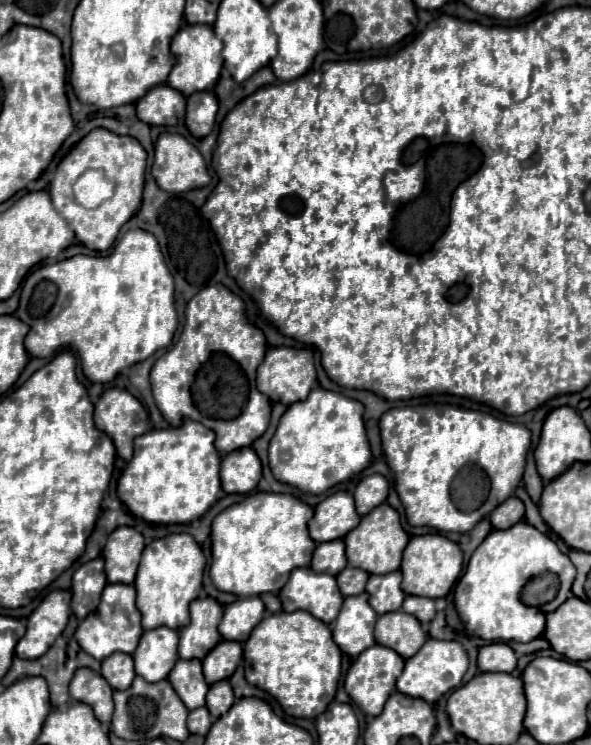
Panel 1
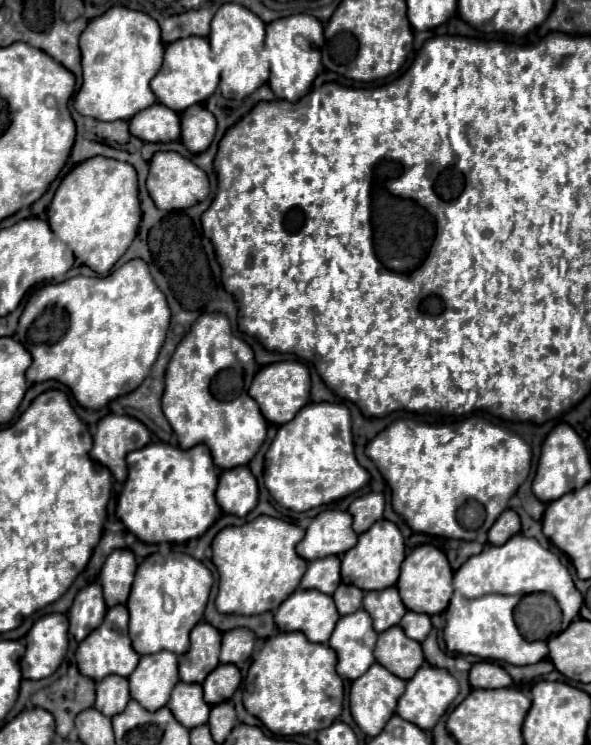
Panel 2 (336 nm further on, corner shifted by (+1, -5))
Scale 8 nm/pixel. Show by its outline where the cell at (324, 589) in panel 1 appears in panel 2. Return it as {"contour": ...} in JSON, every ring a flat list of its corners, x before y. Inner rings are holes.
{"contour":[[296,589,276,611,278,631,300,631,312,643,326,643,340,619,330,595]]}

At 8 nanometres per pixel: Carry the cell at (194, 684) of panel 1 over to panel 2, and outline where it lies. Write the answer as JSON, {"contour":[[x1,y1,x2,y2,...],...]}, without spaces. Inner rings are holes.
{"contour":[[180,681,174,691,172,691,172,697,166,705,172,715,176,715,176,719,192,729,192,727,200,727,208,721,208,703,204,703,204,697,202,697,202,685,198,683,184,683]]}

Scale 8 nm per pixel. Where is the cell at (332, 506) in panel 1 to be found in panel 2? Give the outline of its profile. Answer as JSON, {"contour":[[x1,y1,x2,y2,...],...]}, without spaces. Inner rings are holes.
{"contour":[[322,511,312,519,306,537,296,545,302,559,314,561,320,557,342,555,352,549,358,535,352,531,352,515,346,511]]}

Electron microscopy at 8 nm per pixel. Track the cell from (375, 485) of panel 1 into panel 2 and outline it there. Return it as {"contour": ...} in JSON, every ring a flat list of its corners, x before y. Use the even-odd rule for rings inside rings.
{"contour":[[368,493,354,499,348,507,348,513,354,517,352,529,360,535,372,527,372,523,382,519,384,513,384,495,382,493]]}

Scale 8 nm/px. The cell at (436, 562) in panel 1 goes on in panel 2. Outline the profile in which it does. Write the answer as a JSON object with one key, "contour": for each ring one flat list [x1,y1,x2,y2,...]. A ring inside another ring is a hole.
{"contour":[[420,545,412,549,410,555,406,555,402,563,402,573,400,573,396,587,408,611,426,613,426,615,442,613,448,607,452,591,454,591,452,589,452,569,450,569,446,555,440,549,436,549,434,545]]}

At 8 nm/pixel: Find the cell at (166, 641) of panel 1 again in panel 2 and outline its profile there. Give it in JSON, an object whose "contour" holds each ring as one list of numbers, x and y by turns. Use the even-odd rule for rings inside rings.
{"contour":[[170,651,142,655,138,667,128,677,130,697,148,711,158,711,170,699,178,677,178,657]]}

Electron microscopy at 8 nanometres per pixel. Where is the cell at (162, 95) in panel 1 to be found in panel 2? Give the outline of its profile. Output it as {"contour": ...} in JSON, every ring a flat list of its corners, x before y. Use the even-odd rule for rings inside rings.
{"contour":[[154,103,130,119,130,133,146,143,170,143,180,137,178,113]]}

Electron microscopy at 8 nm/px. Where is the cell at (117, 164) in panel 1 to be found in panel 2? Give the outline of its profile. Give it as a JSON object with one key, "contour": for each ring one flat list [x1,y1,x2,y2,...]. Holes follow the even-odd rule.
{"contour":[[92,157,76,165,60,183,48,207,48,223,54,235,68,243,76,259,104,275,126,253,138,233,142,213,136,171,130,163,108,157]]}

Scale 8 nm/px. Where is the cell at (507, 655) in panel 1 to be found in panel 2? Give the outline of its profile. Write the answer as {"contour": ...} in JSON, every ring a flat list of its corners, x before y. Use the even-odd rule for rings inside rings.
{"contour":[[480,661,474,663,470,669,470,685,474,689,498,689,498,687,510,687,512,679,500,665]]}

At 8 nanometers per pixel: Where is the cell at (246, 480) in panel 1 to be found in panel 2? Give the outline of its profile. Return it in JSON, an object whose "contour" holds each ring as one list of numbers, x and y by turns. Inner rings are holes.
{"contour":[[246,465,228,469,220,475,216,501,224,513,246,517,258,503,258,485]]}

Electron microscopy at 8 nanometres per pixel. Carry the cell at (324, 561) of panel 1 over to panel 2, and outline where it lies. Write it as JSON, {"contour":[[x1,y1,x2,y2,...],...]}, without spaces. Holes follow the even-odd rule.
{"contour":[[338,557,310,561,308,571,304,573,302,583,300,583,302,589,324,591,326,595,332,595,332,591,336,591,338,585,340,585,340,559]]}

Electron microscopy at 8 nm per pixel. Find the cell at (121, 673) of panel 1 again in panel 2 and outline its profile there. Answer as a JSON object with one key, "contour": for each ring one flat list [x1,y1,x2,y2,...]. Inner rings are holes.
{"contour":[[108,675,106,679,96,683,96,703,94,703,94,707,100,713,114,717,120,711,124,711,128,701,130,701,130,691,128,691,128,679,126,677]]}

